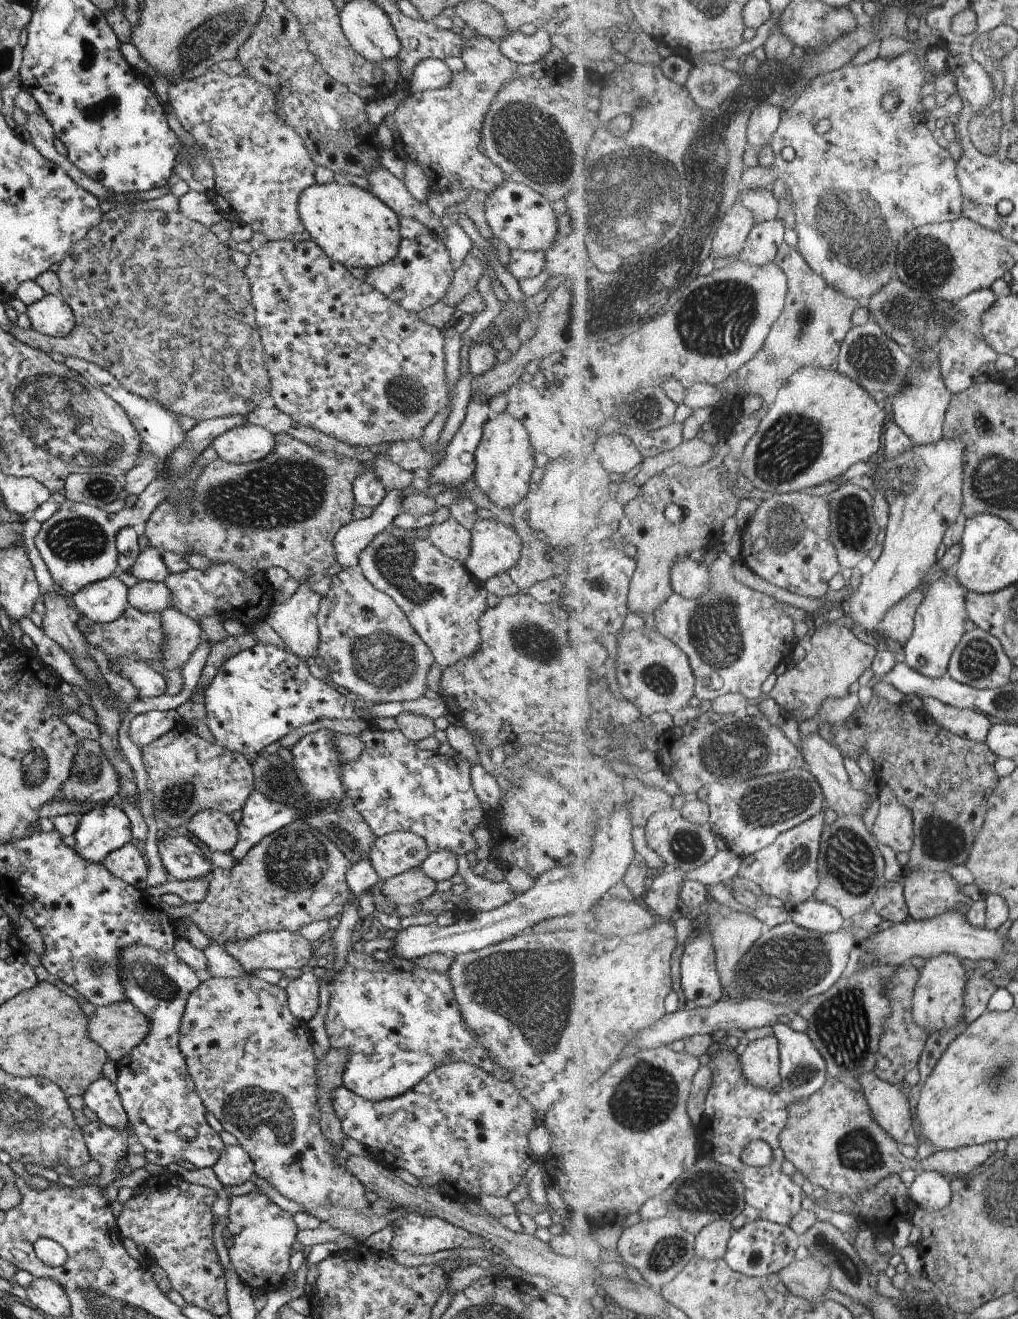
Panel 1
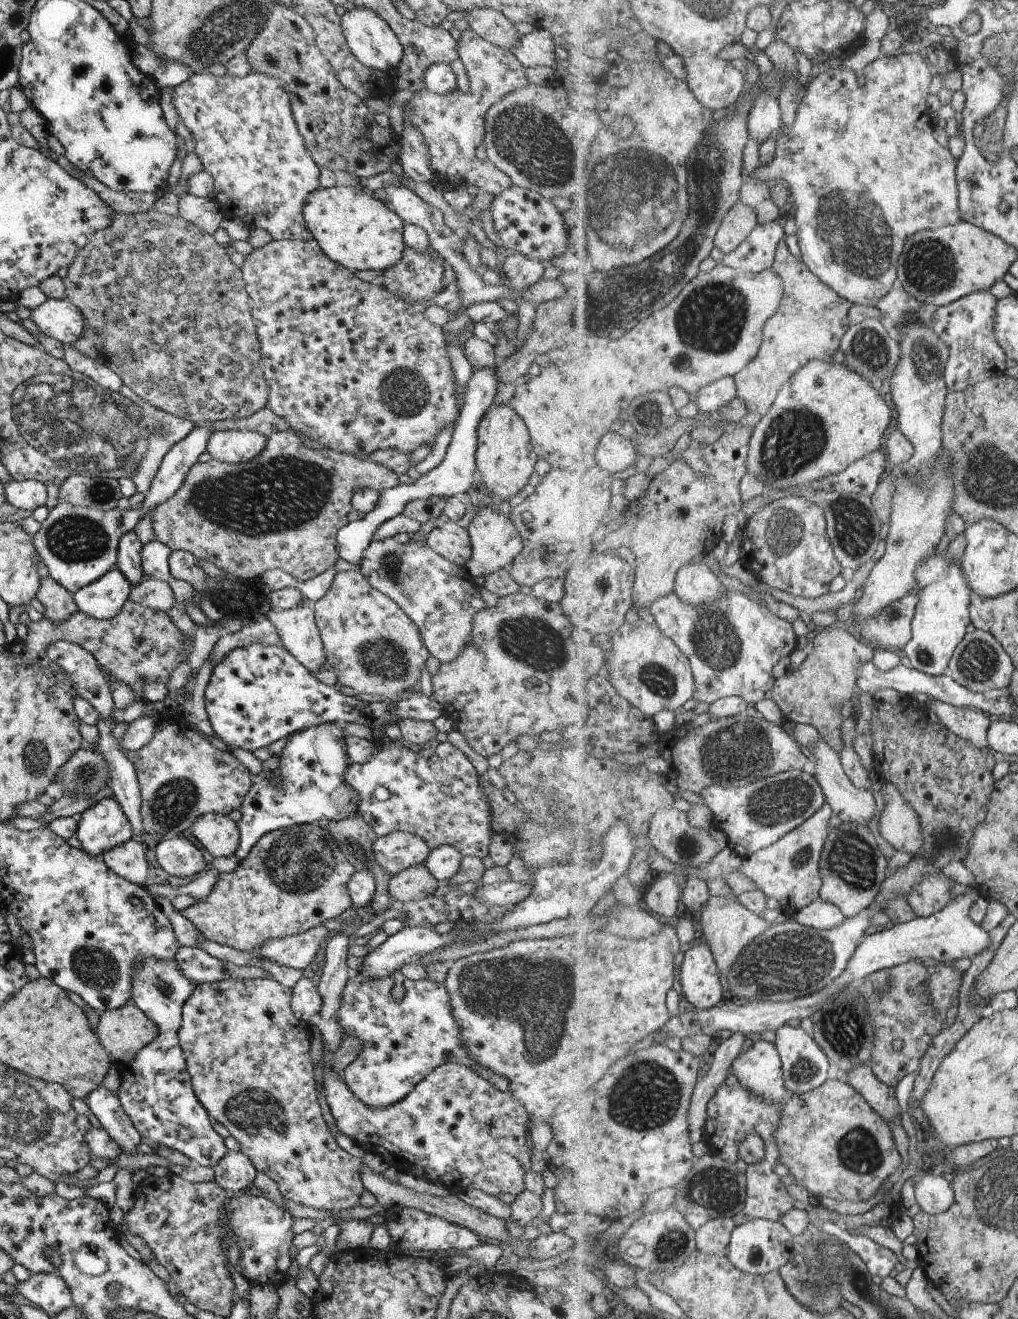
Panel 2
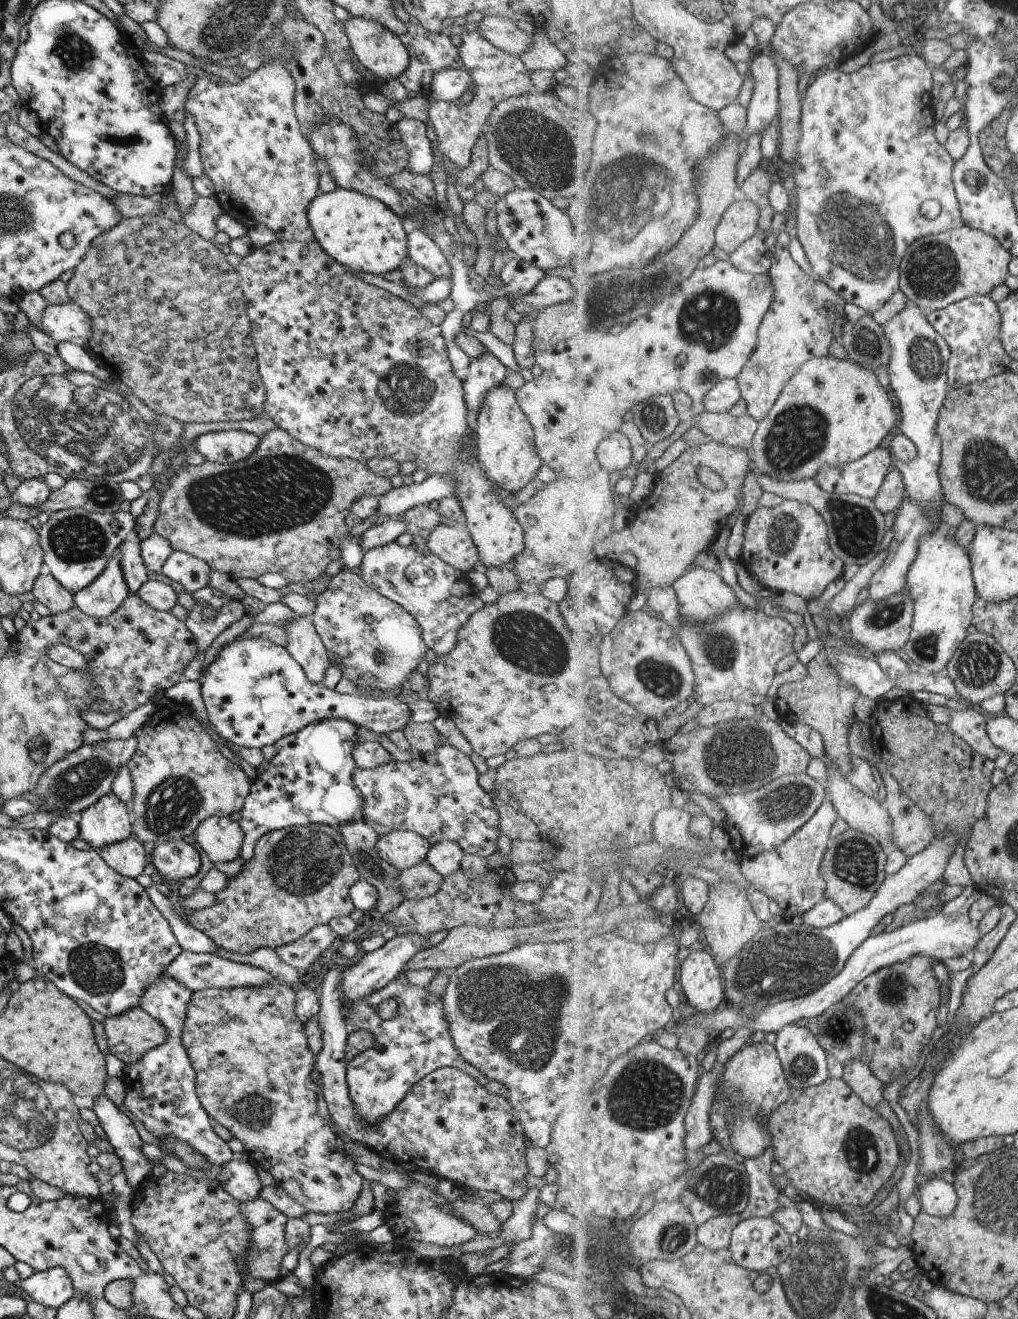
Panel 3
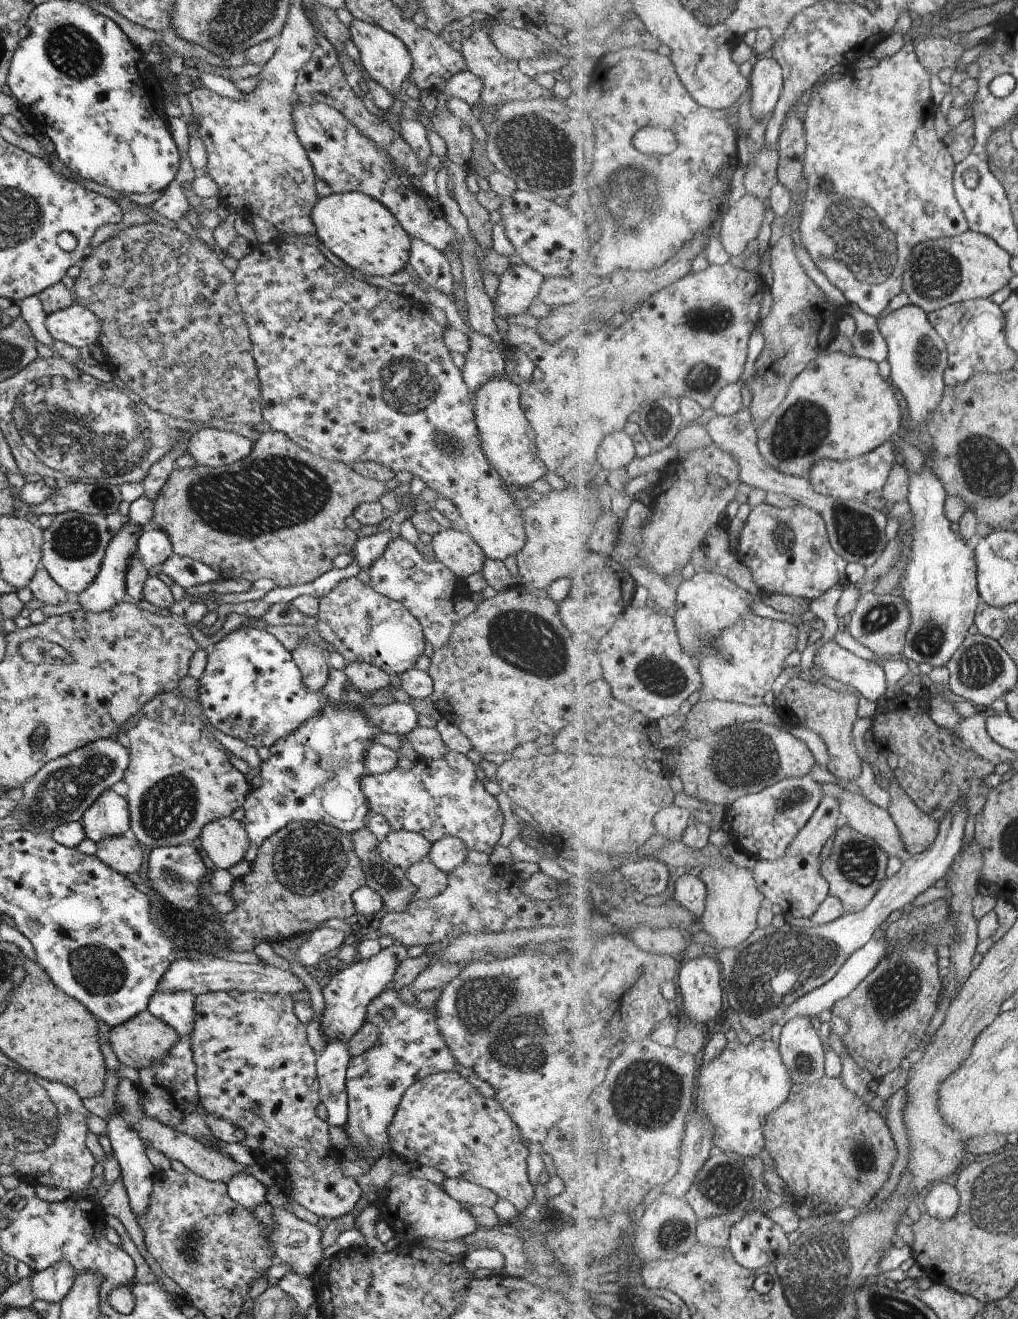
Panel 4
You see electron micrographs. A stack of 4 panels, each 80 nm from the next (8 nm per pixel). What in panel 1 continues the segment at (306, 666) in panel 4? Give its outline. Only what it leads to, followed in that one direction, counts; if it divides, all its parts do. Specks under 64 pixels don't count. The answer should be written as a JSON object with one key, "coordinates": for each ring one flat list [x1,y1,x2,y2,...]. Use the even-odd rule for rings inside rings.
{"coordinates":[[314,578,297,582,295,590,289,598,272,605,261,615,261,619,281,638,285,648,306,663,317,661,315,648,317,648,319,641,316,615,321,596,310,590,309,582,311,580]]}

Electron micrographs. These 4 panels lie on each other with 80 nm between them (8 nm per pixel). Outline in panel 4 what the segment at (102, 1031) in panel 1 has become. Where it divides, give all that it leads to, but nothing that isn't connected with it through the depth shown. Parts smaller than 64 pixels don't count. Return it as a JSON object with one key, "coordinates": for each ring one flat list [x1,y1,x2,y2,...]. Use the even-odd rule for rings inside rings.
{"coordinates":[[147,1009,138,1012,127,1022,109,1029,109,1044,121,1065,139,1071,151,1066,156,1059,163,1059,169,1049,178,1041,178,1034,172,1026,154,1017]]}

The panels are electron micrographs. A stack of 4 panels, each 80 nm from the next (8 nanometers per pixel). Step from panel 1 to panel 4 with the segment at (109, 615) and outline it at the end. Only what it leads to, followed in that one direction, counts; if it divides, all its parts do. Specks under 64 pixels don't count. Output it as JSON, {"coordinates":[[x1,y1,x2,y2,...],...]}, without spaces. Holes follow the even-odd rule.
{"coordinates":[[127,521,126,525,122,526,110,541,104,550,104,555,100,564,99,572,95,575,94,581,73,599,78,602,83,611,89,611,92,613,100,613,110,609,115,603,121,603,123,596,125,596,125,573,128,567,128,562,135,556,136,544,141,530,140,526,134,522]]}

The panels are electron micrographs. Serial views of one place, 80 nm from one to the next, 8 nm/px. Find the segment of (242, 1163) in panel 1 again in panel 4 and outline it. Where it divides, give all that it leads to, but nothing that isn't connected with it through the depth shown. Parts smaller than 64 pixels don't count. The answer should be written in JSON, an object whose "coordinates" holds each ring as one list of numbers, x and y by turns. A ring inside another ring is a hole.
{"coordinates":[[240,1173,232,1177,225,1184,229,1198,231,1198,235,1204,247,1210,253,1212,255,1207,261,1207,266,1203,266,1188,251,1175]]}

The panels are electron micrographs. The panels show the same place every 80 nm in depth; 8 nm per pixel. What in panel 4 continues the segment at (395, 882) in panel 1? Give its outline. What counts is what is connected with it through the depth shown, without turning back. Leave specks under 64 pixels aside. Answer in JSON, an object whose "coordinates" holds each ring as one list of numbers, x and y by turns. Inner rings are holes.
{"coordinates":[[425,856,405,869,406,879,415,886,413,898,428,899,443,892,447,886,446,874]]}

